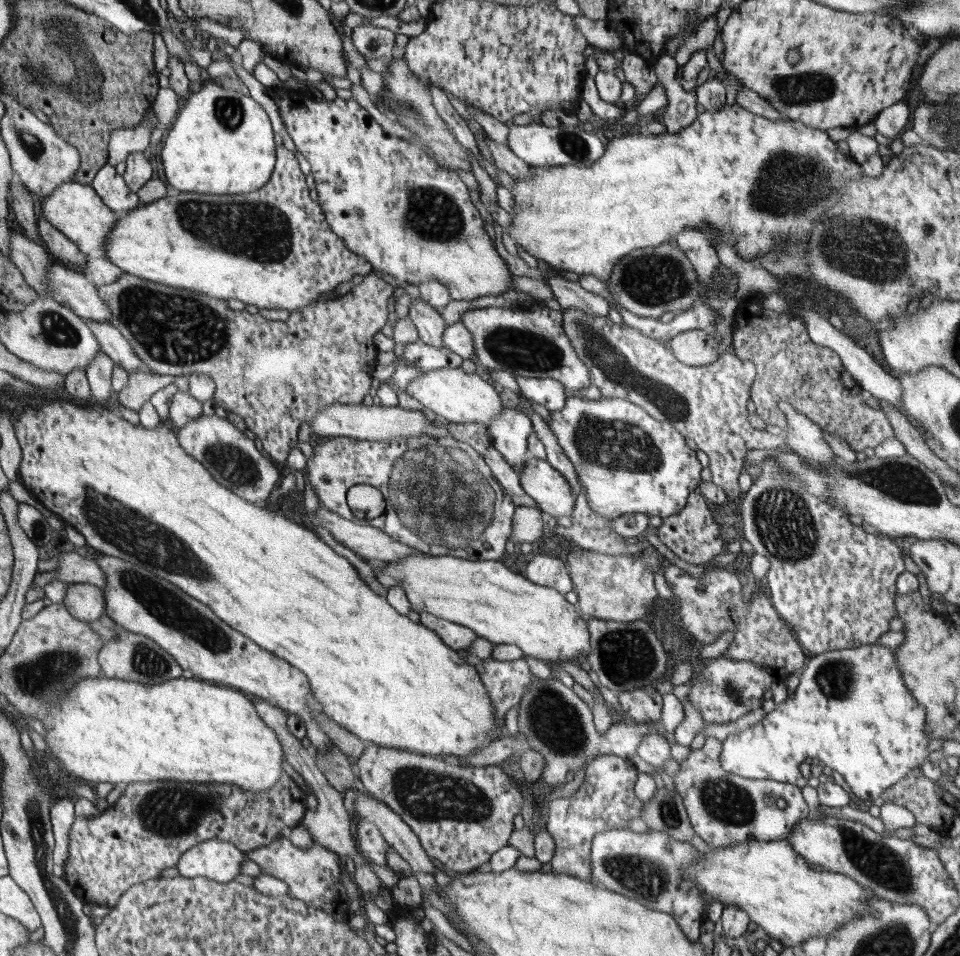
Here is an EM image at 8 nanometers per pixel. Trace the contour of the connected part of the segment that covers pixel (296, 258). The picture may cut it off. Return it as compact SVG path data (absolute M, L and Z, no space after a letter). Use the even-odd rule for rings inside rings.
M279 146L277 150L277 164L275 164L275 172L271 174L271 180L261 188L261 190L255 190L251 194L235 194L235 196L213 196L213 194L189 194L189 192L179 192L175 188L169 188L167 186L167 196L161 198L161 200L155 200L155 202L149 202L149 204L143 204L135 210L129 210L129 212L123 212L119 214L119 222L115 224L115 228L111 230L111 234L107 236L107 246L105 246L105 254L103 254L111 264L115 264L123 274L133 274L137 278L143 278L143 280L149 280L149 282L155 282L155 284L161 284L161 286L171 286L171 288L179 288L179 290L193 290L193 292L201 292L201 294L207 294L211 298L219 298L219 300L229 300L229 298L235 298L239 302L243 302L245 306L251 304L255 308L283 308L287 312L291 310L299 310L299 308L305 308L305 306L311 306L319 300L321 294L329 294L337 288L337 284L341 282L351 282L353 274L359 274L359 276L367 276L367 272L371 270L371 264L367 258L359 258L357 260L357 254L351 252L343 240L331 230L331 226L327 224L325 220L325 214L323 214L323 208L317 206L317 202L313 202L309 198L309 190L307 190L307 184L305 184L305 176L301 174L299 166L297 166L297 160L295 160L295 154L285 150L283 146Z

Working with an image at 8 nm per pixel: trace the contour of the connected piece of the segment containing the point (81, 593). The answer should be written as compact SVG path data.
M85 582L67 584L65 600L61 602L61 606L67 608L71 616L87 624L107 614L107 598L103 596L103 590Z

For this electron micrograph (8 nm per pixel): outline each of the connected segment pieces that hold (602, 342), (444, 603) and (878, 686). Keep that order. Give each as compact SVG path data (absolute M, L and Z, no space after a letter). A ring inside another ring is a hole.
M575 308L563 310L563 332L569 338L577 358L589 370L589 386L597 386L601 392L601 398L619 398L619 400L627 400L641 406L643 410L647 410L649 416L661 422L669 422L679 434L683 434L685 438L691 438L695 446L707 454L711 484L723 488L727 502L739 502L739 498L743 496L739 490L739 474L741 474L741 464L745 456L753 454L755 450L775 450L787 444L785 434L773 436L767 432L753 430L749 426L745 406L747 406L747 400L751 400L749 390L757 370L753 362L735 356L731 350L719 352L719 358L713 364L687 366L673 356L673 352L667 348L665 342L657 342L627 324L611 324L607 316L593 316Z
M417 552L417 554L409 554L401 560L385 562L385 564L387 564L387 568L383 568L381 572L375 570L379 584L383 584L385 588L395 588L395 586L403 588L411 610L427 612L441 620L449 620L459 626L467 626L479 638L489 640L493 646L495 644L511 644L511 646L517 646L525 656L531 656L531 658L537 658L543 662L545 660L555 662L555 664L559 664L561 660L575 662L575 658L589 656L589 652L591 652L587 622L581 620L581 616L573 610L573 606L567 604L565 598L557 590L533 584L531 580L505 568L505 564L501 560L469 562L469 560L453 558L453 556L431 556L431 554Z
M865 644L859 648L831 650L813 656L805 664L799 674L799 686L789 694L787 702L775 704L775 710L755 726L729 734L721 742L719 762L725 772L747 780L787 782L801 788L805 780L797 766L801 762L817 760L821 766L829 766L835 774L841 774L849 784L851 794L869 802L905 778L909 770L921 768L927 762L925 758L931 750L927 748L929 740L925 736L925 712L927 710L907 690L891 648Z

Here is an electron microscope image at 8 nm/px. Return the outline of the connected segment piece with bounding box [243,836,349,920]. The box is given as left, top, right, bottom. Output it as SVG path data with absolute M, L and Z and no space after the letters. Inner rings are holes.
M277 838L275 842L257 848L257 850L249 850L243 852L247 860L253 860L257 864L257 868L261 870L261 874L279 878L283 882L287 882L289 886L289 898L297 898L303 900L305 904L311 904L313 908L319 908L327 914L335 914L335 918L345 920L347 918L347 906L349 906L349 898L343 890L341 884L341 874L339 874L339 860L335 852L319 846L313 840L313 848L309 850L299 850L295 848L287 838Z

